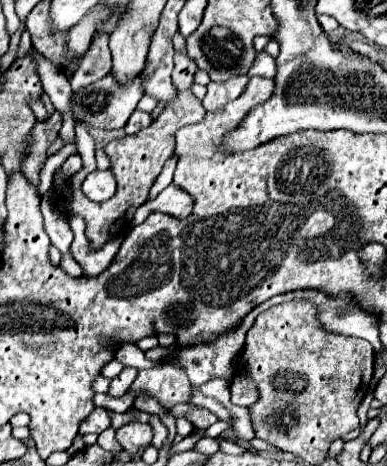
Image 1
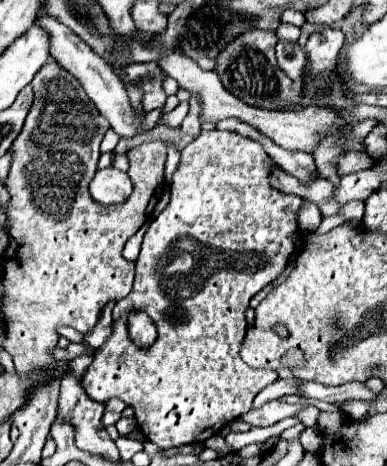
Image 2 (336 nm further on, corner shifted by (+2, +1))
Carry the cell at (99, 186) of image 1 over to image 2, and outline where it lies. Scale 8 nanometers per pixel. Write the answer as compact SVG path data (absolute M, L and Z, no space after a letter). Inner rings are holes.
M107 167L97 171L97 175L89 185L89 191L93 199L101 205L119 205L131 195L133 183L127 173L115 167Z

